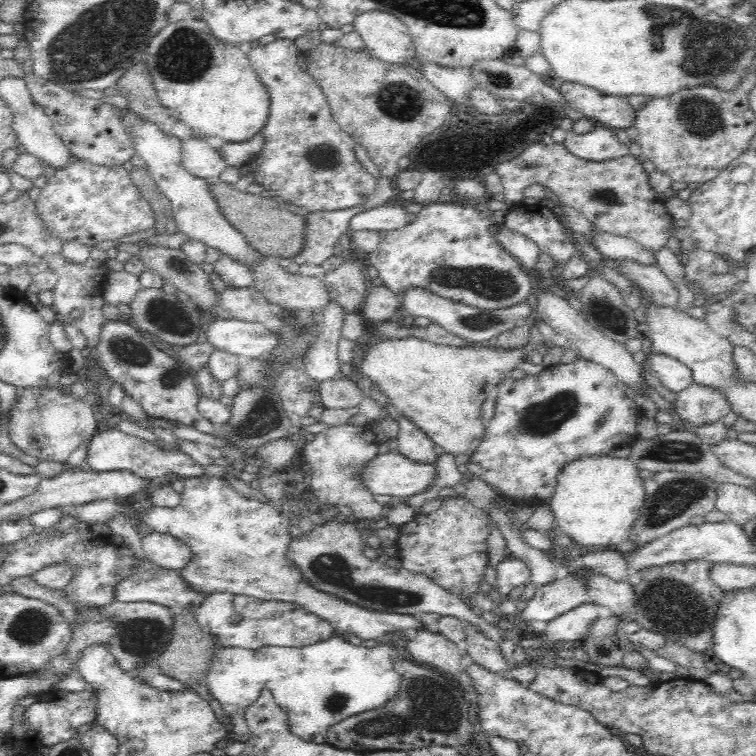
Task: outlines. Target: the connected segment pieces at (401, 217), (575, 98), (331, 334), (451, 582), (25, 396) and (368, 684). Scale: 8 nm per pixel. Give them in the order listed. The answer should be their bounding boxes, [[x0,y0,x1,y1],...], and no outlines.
[[348,203,413,234],[557,81,636,130],[303,299,346,384],[398,497,489,604],[10,386,98,464],[205,636,400,744]]

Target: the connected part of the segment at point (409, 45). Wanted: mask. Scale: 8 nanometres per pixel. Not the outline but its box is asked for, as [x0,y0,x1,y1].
[353,10,416,63]

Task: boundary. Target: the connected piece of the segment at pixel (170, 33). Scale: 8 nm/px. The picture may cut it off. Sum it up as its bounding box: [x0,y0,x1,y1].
[143,17,270,143]

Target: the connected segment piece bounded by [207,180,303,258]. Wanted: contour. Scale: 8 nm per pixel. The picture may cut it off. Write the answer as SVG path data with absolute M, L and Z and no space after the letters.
M208 180L208 190L223 217L244 238L246 244L263 255L275 258L294 258L303 245L303 216L287 211L270 196L253 195L236 189L235 185L220 180Z

